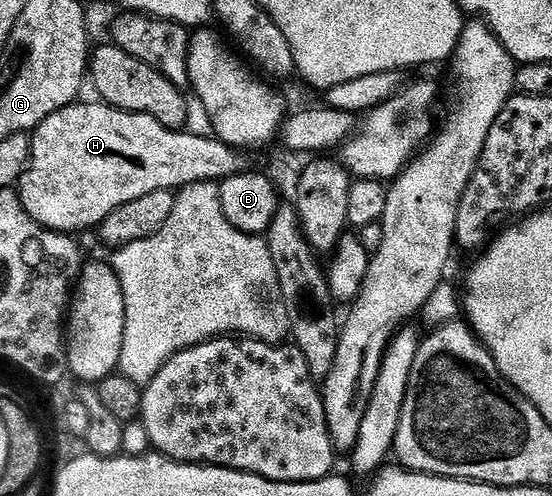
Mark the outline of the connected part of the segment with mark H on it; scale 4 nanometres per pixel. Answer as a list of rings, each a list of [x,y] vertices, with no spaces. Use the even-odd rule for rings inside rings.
[[[94,100],[95,102],[83,101],[76,101],[73,106],[66,106],[57,112],[53,112],[53,116],[49,116],[44,120],[31,134],[31,161],[27,163],[27,170],[17,183],[17,193],[21,209],[29,212],[31,221],[41,224],[46,230],[58,230],[60,234],[74,235],[76,233],[75,230],[87,230],[90,226],[91,229],[97,228],[114,210],[129,204],[129,200],[137,200],[141,196],[149,196],[149,192],[157,192],[158,190],[175,192],[184,186],[197,184],[198,182],[219,184],[224,179],[233,177],[235,174],[244,173],[248,169],[246,160],[239,155],[242,153],[236,147],[220,142],[214,136],[206,138],[203,134],[187,134],[188,132],[183,130],[171,130],[169,127],[161,125],[156,118],[148,114],[130,114],[128,110],[118,110],[117,107],[108,106],[99,100]]]

